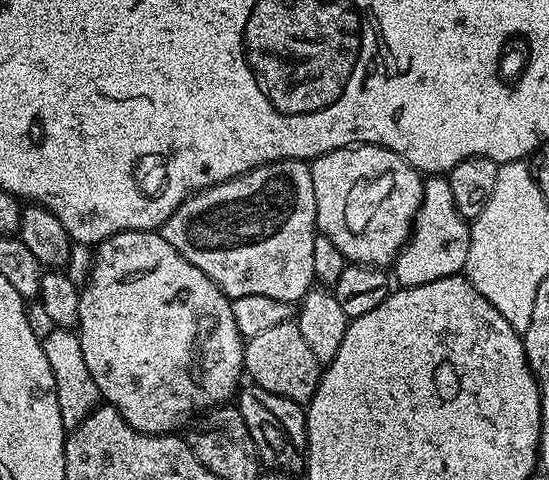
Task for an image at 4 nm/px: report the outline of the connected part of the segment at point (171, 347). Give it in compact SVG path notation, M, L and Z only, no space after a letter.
M158 230L122 231L98 244L97 250L94 252L91 274L79 295L80 317L77 334L81 341L81 354L85 356L85 365L93 377L93 381L97 381L100 396L110 406L115 407L117 413L121 413L121 417L125 417L125 421L129 421L129 425L133 425L133 429L144 431L146 435L166 435L174 432L178 428L175 427L178 423L185 422L187 418L190 420L200 409L210 409L226 404L230 400L227 398L231 394L232 398L240 390L239 378L242 380L245 375L243 370L245 340L243 334L237 329L237 321L233 321L231 300L212 279L205 277L205 273L201 273L201 269L197 269L197 265L189 265L189 261L185 261L185 257L181 257L181 253L177 253L177 249L173 249L173 245L169 245L169 241L165 241L165 237Z

